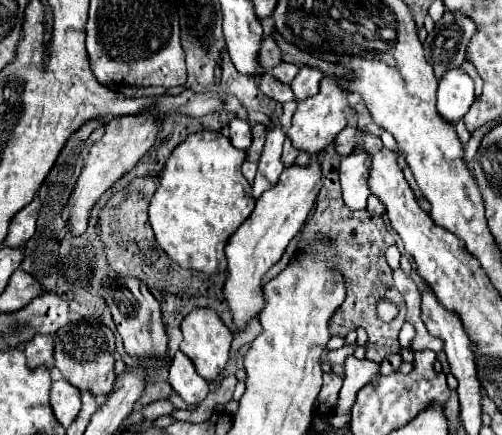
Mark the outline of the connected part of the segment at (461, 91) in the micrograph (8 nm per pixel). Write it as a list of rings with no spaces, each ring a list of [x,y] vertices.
[[[454,69],[444,73],[438,83],[438,113],[448,123],[458,123],[474,103],[474,83],[462,71]]]

